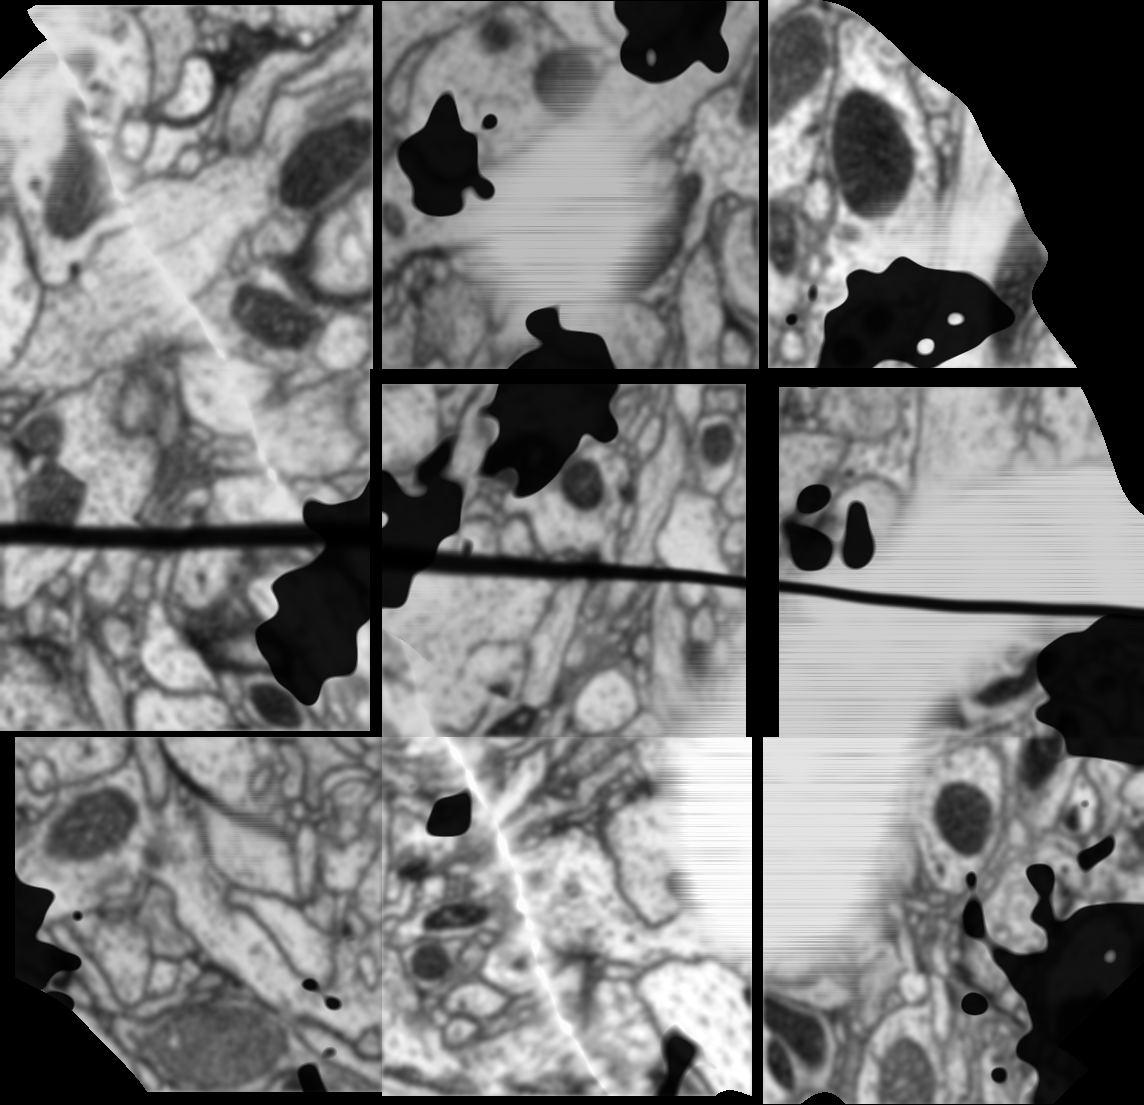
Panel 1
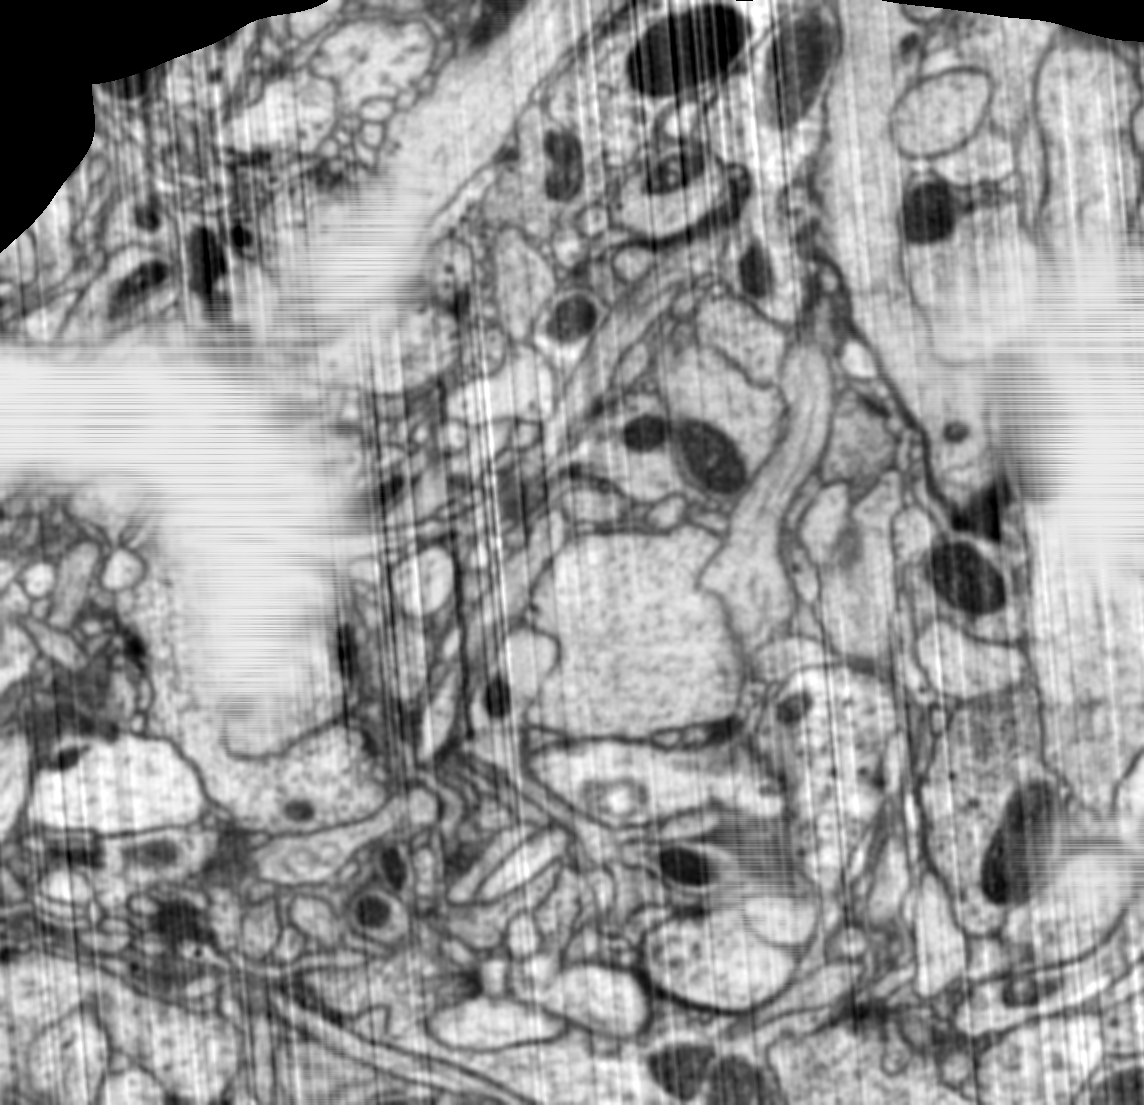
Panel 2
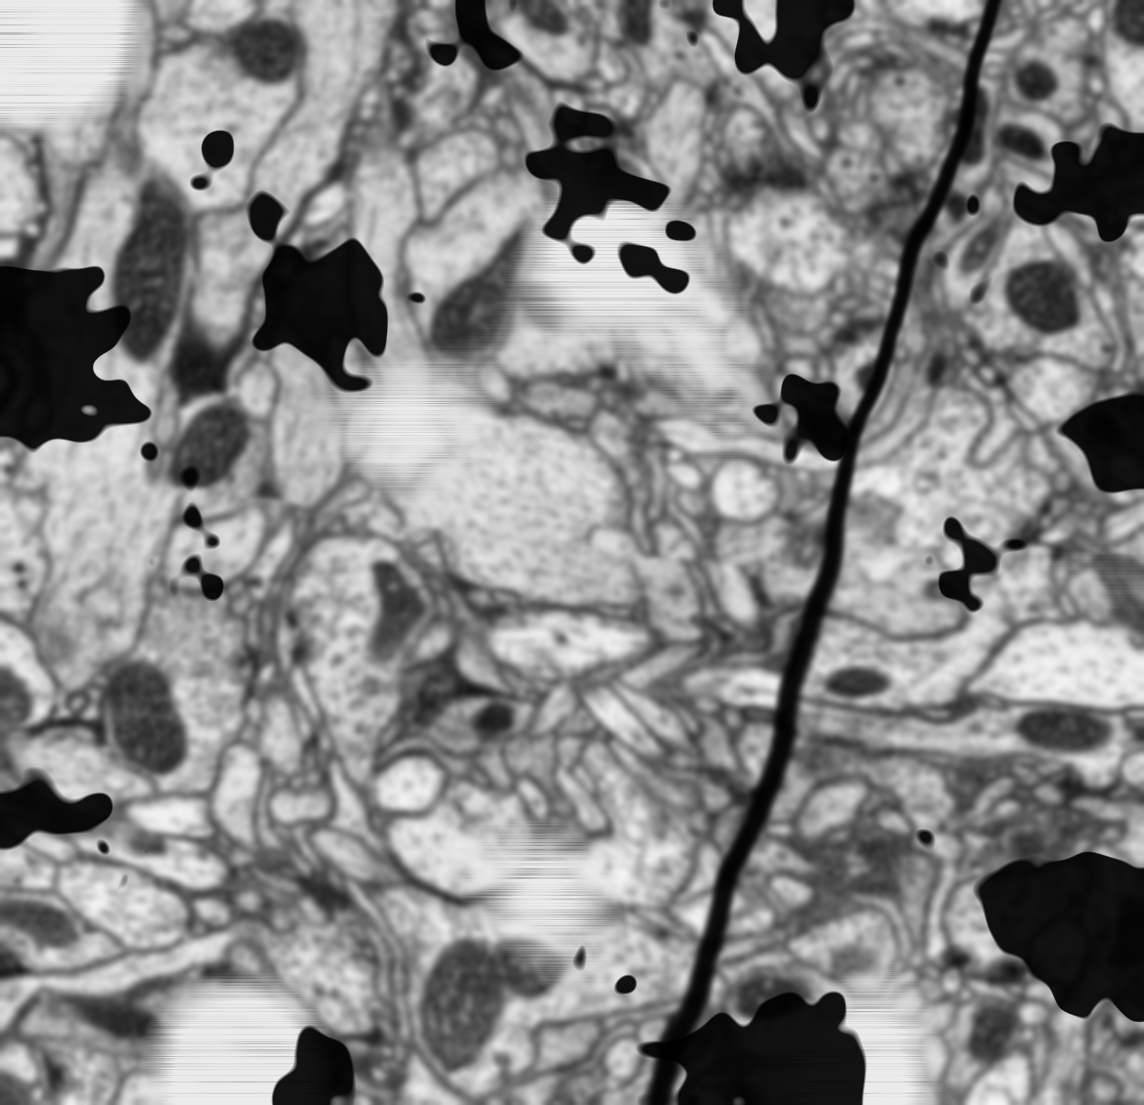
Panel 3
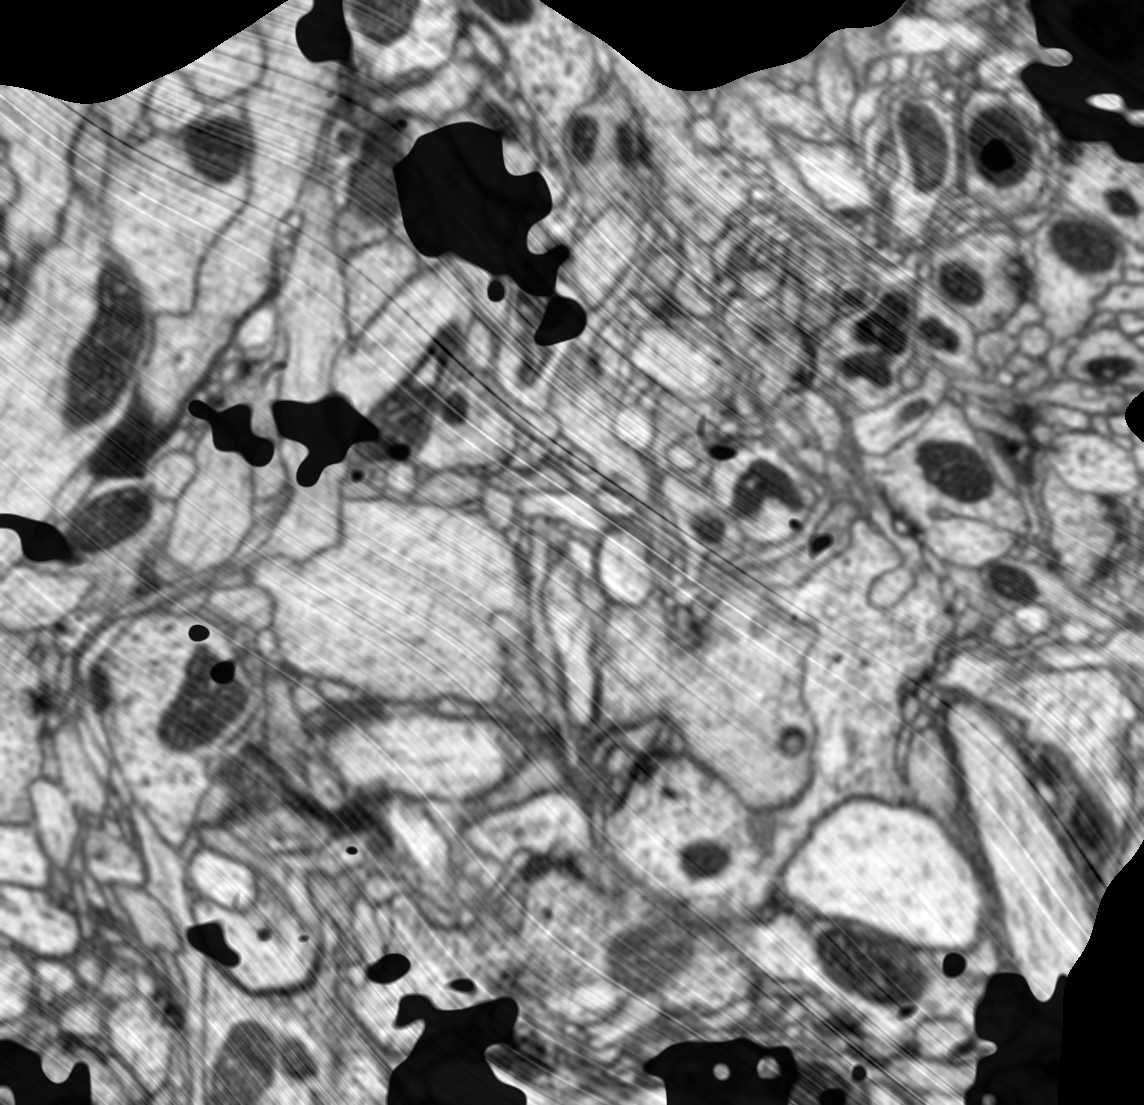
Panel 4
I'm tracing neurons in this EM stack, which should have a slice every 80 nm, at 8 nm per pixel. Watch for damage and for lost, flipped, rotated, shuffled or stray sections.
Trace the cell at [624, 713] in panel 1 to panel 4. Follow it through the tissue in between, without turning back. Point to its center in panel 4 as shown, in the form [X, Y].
[622, 558]

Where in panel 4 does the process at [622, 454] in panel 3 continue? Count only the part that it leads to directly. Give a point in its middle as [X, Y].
[498, 507]

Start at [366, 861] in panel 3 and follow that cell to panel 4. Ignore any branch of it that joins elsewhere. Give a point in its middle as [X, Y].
[151, 923]

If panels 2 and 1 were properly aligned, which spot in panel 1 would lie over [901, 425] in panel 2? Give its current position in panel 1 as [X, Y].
[438, 263]

